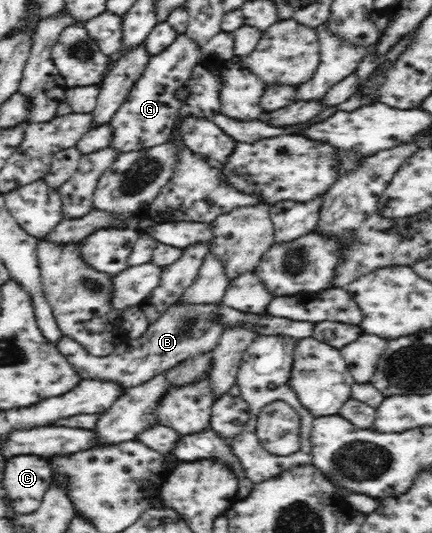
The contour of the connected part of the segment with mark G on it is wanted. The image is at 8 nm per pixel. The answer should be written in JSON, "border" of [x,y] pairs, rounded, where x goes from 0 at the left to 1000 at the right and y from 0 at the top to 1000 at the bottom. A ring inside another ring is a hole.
{"border":[[[428,62],[414,64],[384,94],[350,105],[324,150],[301,165],[292,188],[252,225],[252,235],[262,238],[252,274],[273,285],[294,287],[389,266],[421,193],[407,184],[405,173],[435,159],[444,131],[468,118],[468,109],[465,88]]]}

